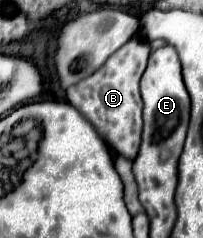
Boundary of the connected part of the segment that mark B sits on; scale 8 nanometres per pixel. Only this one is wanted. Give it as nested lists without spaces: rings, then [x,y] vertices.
[[[131,37],[125,47],[115,51],[103,67],[99,67],[93,75],[81,79],[73,87],[65,91],[67,101],[97,129],[97,133],[103,137],[109,147],[127,157],[133,159],[139,151],[141,141],[141,109],[143,101],[139,95],[139,79],[147,67],[147,59],[151,53],[149,41],[141,41],[137,37]]]

